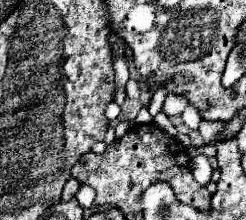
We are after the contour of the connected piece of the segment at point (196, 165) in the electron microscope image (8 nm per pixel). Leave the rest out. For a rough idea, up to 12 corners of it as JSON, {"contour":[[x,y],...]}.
{"contour":[[205,155],[190,161],[196,182],[205,186],[213,169]]}

